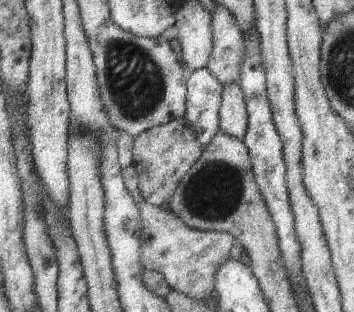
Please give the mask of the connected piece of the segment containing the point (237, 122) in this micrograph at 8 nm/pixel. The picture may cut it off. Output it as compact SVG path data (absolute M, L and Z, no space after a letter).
M238 83L224 85L220 129L223 133L245 139L249 129L250 116L247 113L246 95Z

